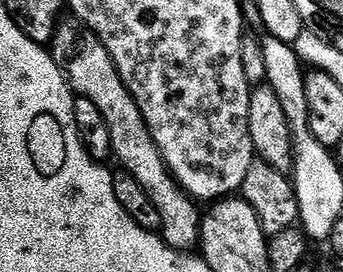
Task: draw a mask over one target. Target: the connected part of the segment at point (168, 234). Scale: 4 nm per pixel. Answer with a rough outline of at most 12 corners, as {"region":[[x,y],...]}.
{"region":[[75,18],[52,36],[68,87],[109,127],[111,155],[162,214],[171,248],[200,242],[170,174],[106,46]]}

